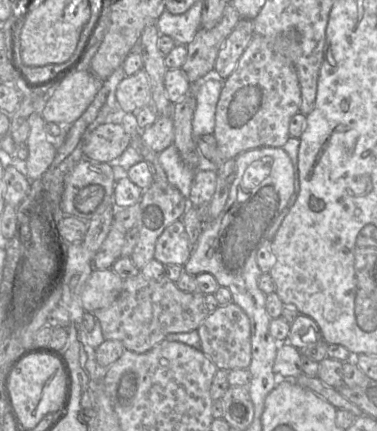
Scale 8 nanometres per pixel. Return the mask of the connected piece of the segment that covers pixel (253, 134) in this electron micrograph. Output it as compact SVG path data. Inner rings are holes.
M254 34L241 55L236 68L223 81L216 106L213 135L224 159L236 158L239 154L260 147L283 147L290 138L289 123L299 112L301 90L293 62L276 52L272 43L261 35Z

